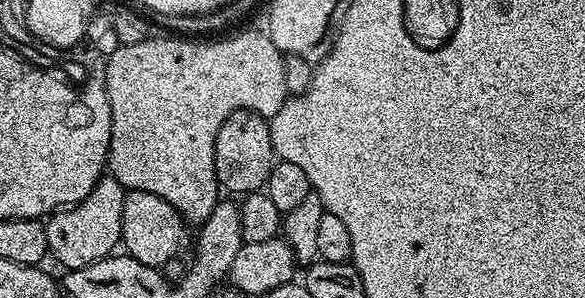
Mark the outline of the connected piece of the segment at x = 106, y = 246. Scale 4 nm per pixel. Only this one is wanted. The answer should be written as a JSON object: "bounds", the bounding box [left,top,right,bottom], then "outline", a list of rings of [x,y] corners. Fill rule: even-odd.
{"bounds":[46,176,127,270],"outline":[[[104,176],[76,206],[56,210],[46,219],[47,248],[67,270],[83,269],[110,255],[121,242],[121,212],[125,208],[127,190],[116,178]]]}

